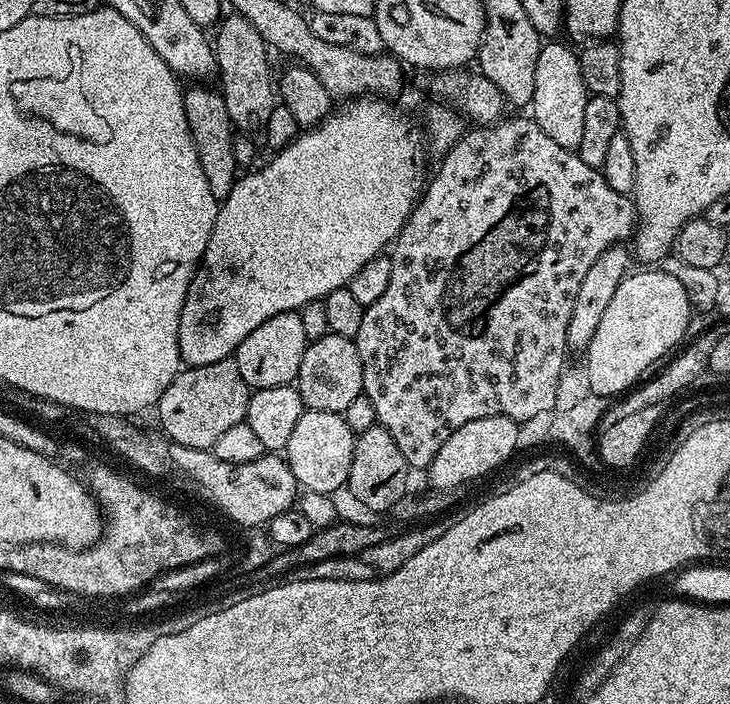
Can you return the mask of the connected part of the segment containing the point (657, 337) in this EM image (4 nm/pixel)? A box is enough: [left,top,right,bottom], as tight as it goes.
[586,270,694,398]

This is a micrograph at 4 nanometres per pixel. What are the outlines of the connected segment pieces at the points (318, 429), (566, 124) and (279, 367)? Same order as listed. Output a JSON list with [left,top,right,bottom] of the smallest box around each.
[[286,410,356,494],[530,42,590,150],[234,311,309,389]]

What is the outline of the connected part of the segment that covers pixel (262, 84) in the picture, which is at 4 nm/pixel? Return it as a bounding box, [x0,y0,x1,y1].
[214,15,278,134]

